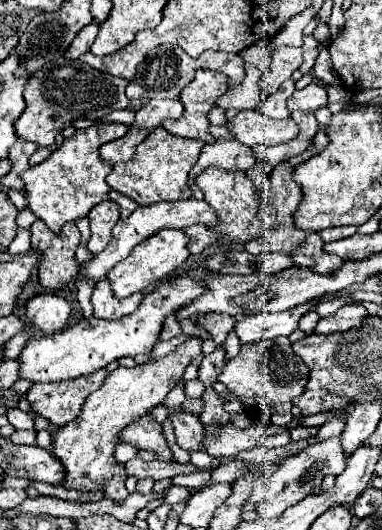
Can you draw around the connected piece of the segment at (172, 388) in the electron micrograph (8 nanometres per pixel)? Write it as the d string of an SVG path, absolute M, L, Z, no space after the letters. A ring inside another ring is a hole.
M192 336L164 358L156 358L146 364L138 364L134 368L112 370L106 376L102 388L92 392L84 400L80 414L70 424L66 424L58 434L54 434L54 454L56 458L60 458L60 462L66 468L64 486L68 490L86 490L86 492L102 490L106 498L112 498L112 500L128 498L128 490L124 488L122 464L118 464L112 458L112 452L118 444L116 440L118 432L132 420L140 418L142 414L150 412L154 406L162 404L164 398L166 398L165 405L169 413L180 409L186 399L185 380L182 380L184 370L200 354L202 354L202 338ZM104 482L106 482L106 488L102 488Z

